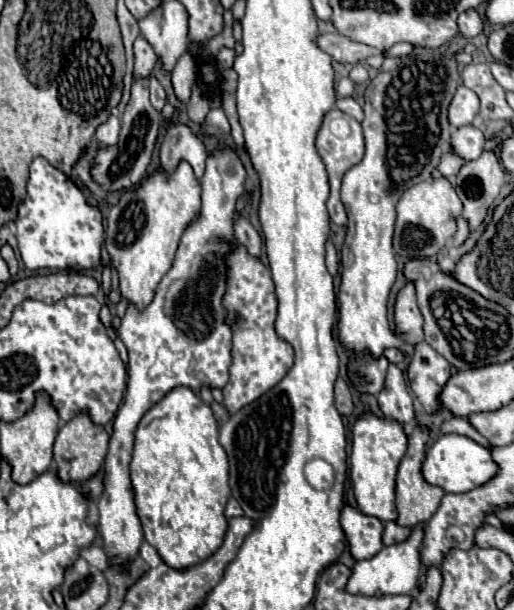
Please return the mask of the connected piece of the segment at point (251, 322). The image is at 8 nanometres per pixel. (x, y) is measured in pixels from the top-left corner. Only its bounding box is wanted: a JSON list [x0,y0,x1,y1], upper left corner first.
[224,242,294,412]

